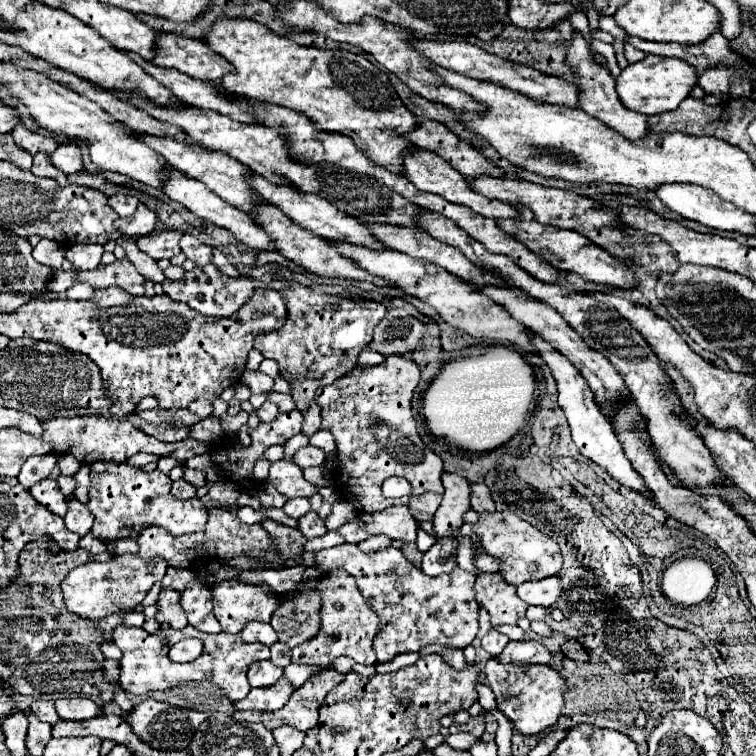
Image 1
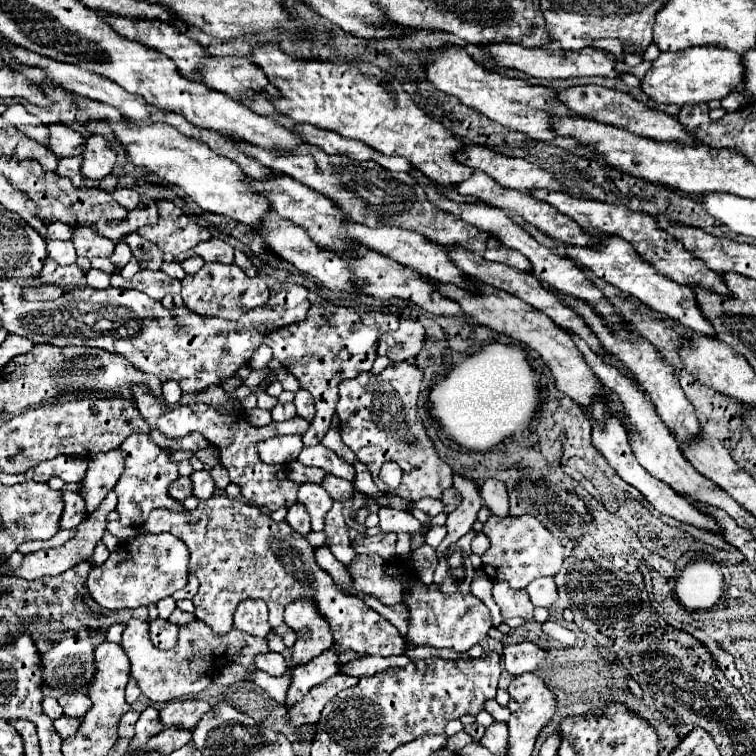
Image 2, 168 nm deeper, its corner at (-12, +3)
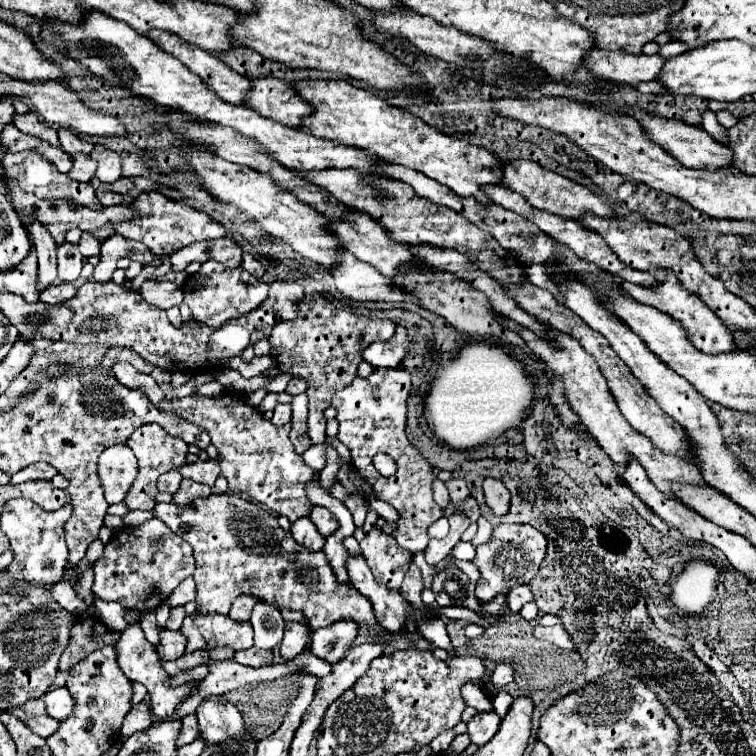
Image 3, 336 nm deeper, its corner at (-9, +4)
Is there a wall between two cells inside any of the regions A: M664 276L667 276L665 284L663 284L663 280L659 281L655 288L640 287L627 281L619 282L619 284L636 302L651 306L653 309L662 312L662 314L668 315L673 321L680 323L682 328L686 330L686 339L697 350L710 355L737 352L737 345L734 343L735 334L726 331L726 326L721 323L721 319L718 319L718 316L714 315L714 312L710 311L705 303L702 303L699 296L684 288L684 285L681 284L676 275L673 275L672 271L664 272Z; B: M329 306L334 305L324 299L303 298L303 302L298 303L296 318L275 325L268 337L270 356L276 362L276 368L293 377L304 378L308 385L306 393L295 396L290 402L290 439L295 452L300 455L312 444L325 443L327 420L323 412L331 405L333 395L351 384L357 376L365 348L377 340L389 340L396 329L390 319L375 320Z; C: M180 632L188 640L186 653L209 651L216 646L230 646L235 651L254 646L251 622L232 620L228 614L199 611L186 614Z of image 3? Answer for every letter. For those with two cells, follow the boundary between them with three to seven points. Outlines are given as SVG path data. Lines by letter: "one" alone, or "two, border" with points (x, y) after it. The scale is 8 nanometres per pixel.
A: one
B: two, border (306, 393), (307, 432), (312, 443)
C: one

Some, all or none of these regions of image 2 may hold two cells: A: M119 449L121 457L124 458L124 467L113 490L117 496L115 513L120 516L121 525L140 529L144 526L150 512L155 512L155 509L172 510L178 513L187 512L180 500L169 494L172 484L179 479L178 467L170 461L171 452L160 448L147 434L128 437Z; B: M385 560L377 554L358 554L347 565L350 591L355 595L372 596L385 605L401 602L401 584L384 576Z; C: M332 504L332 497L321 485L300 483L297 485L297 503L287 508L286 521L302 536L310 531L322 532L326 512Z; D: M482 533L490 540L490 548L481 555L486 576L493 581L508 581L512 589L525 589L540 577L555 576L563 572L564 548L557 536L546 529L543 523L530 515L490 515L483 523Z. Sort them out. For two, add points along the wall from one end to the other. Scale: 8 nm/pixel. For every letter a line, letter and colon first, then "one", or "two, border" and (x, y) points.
A: one
B: one
C: two, border (297, 502), (300, 502), (307, 509), (311, 530)
D: one

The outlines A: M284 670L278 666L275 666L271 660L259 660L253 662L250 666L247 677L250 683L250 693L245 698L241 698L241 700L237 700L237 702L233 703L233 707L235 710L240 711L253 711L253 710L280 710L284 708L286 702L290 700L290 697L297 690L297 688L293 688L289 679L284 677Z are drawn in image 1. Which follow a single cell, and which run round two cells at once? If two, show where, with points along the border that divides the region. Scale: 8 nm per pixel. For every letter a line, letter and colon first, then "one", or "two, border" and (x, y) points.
A: two, border (282, 674), (272, 685), (252, 688)

